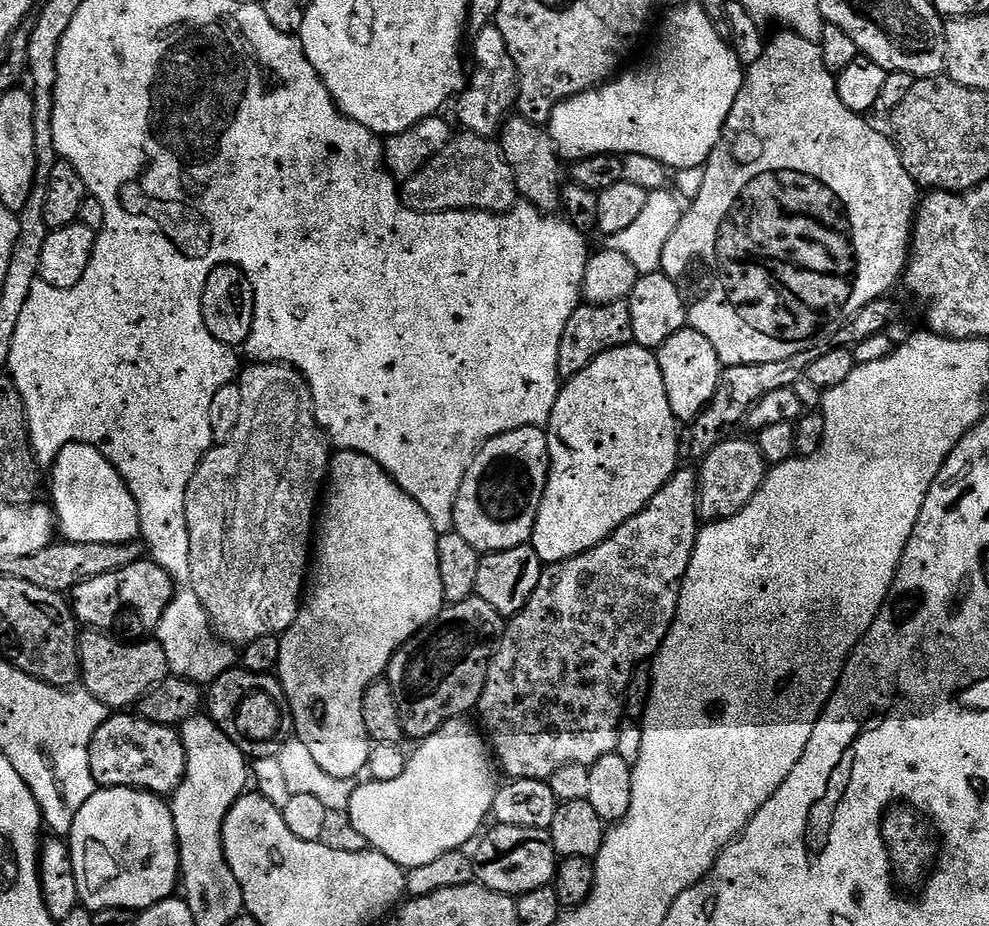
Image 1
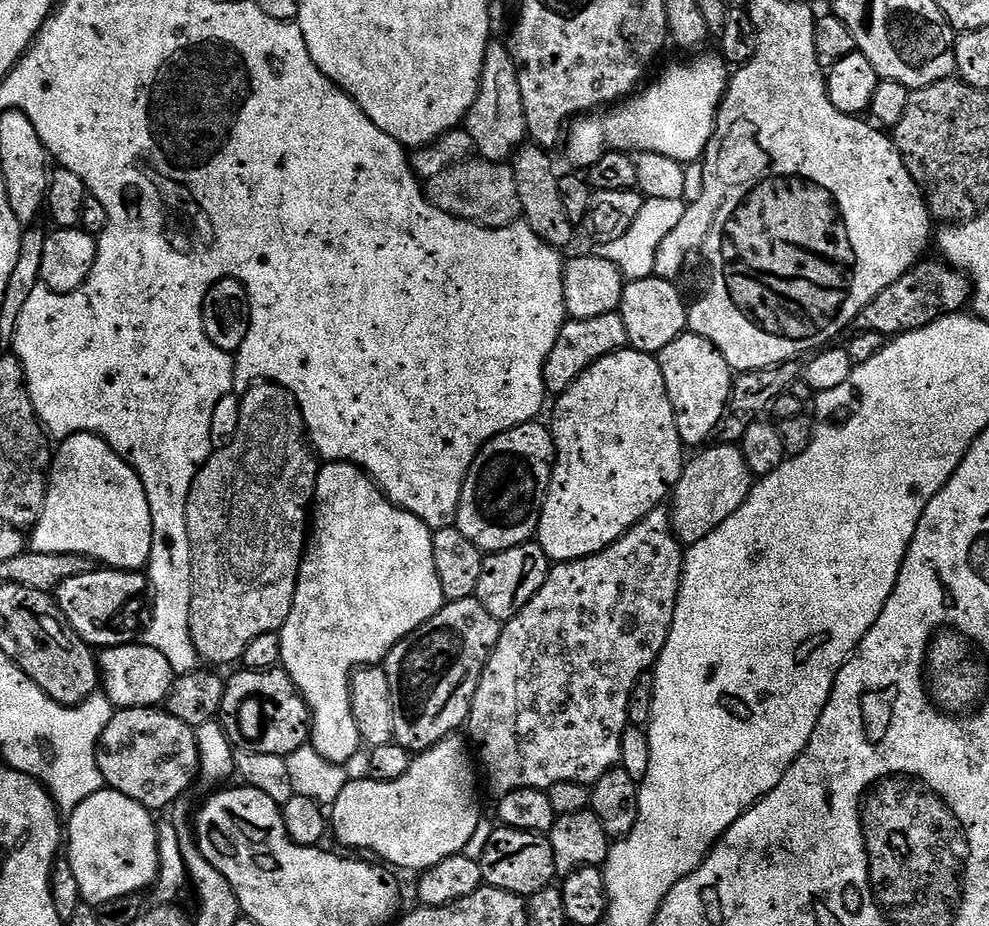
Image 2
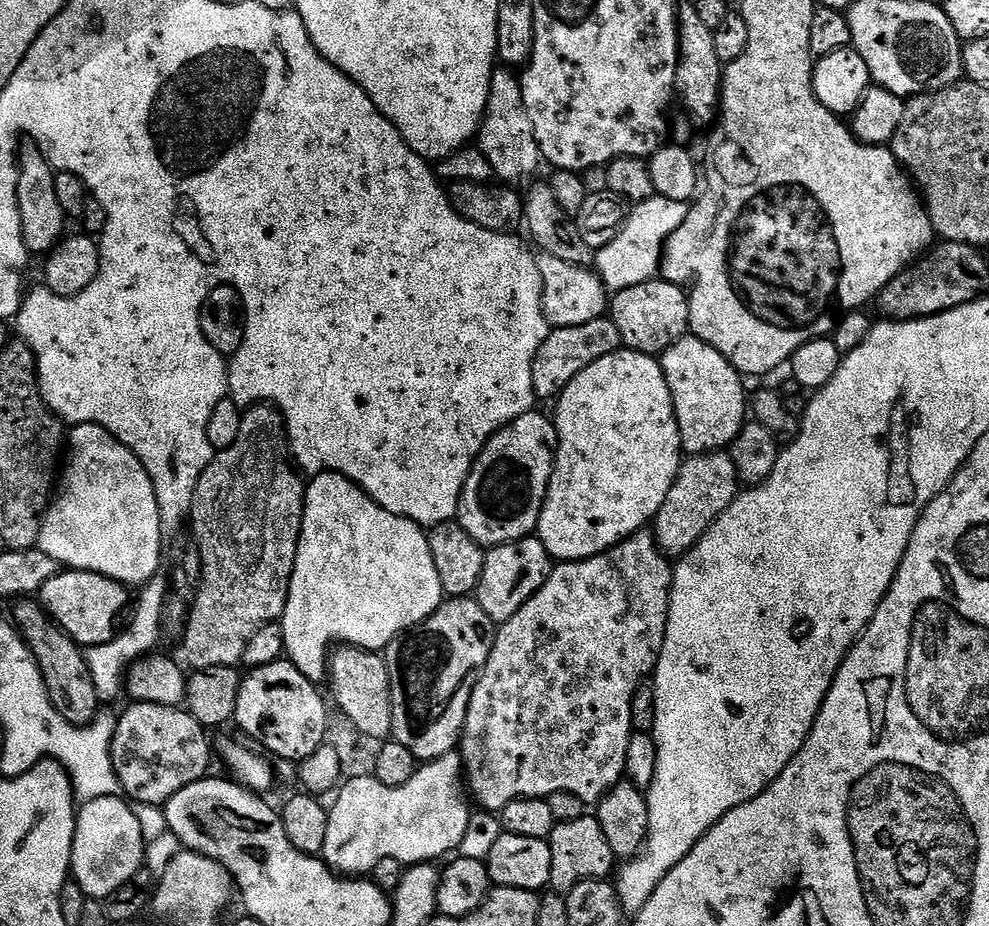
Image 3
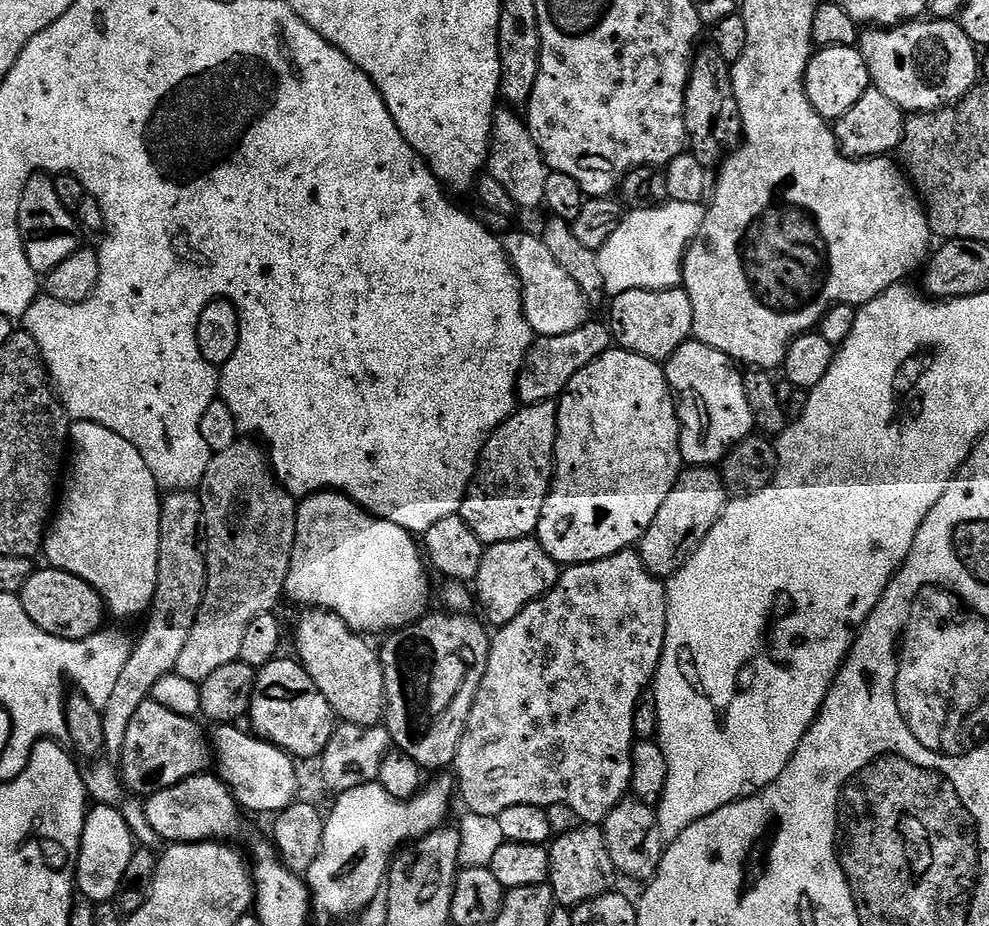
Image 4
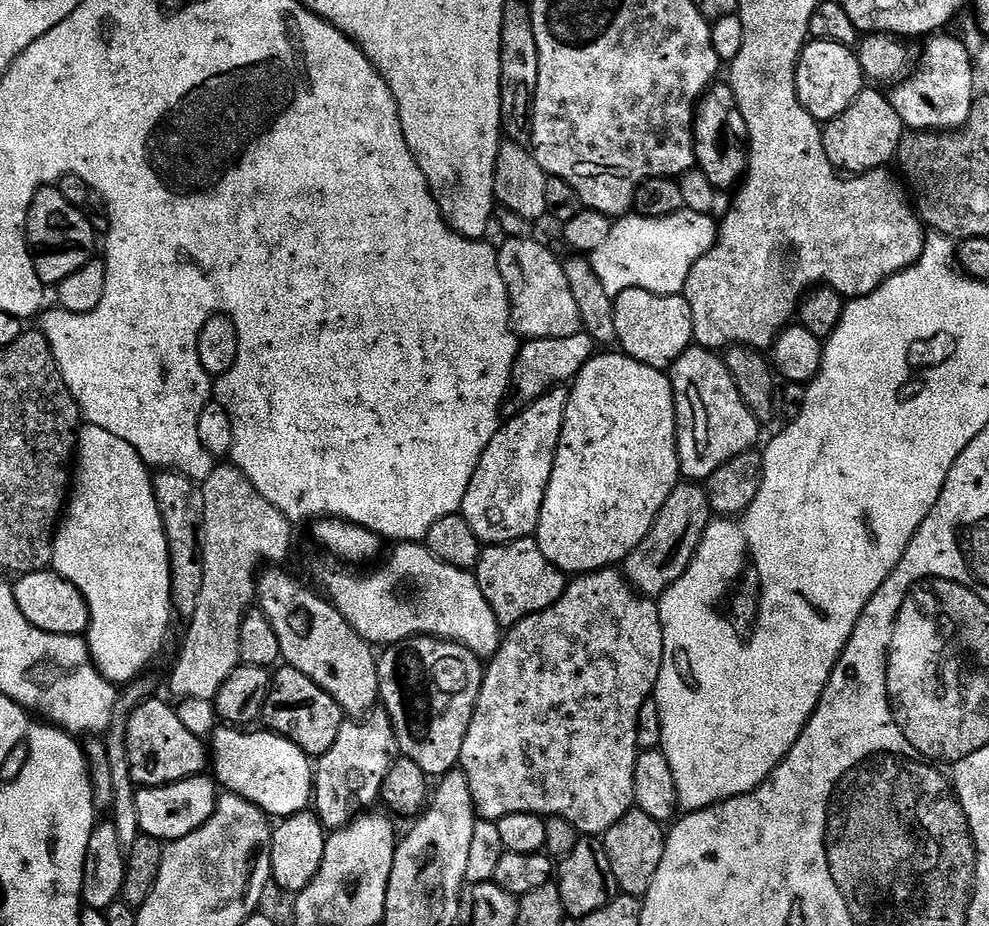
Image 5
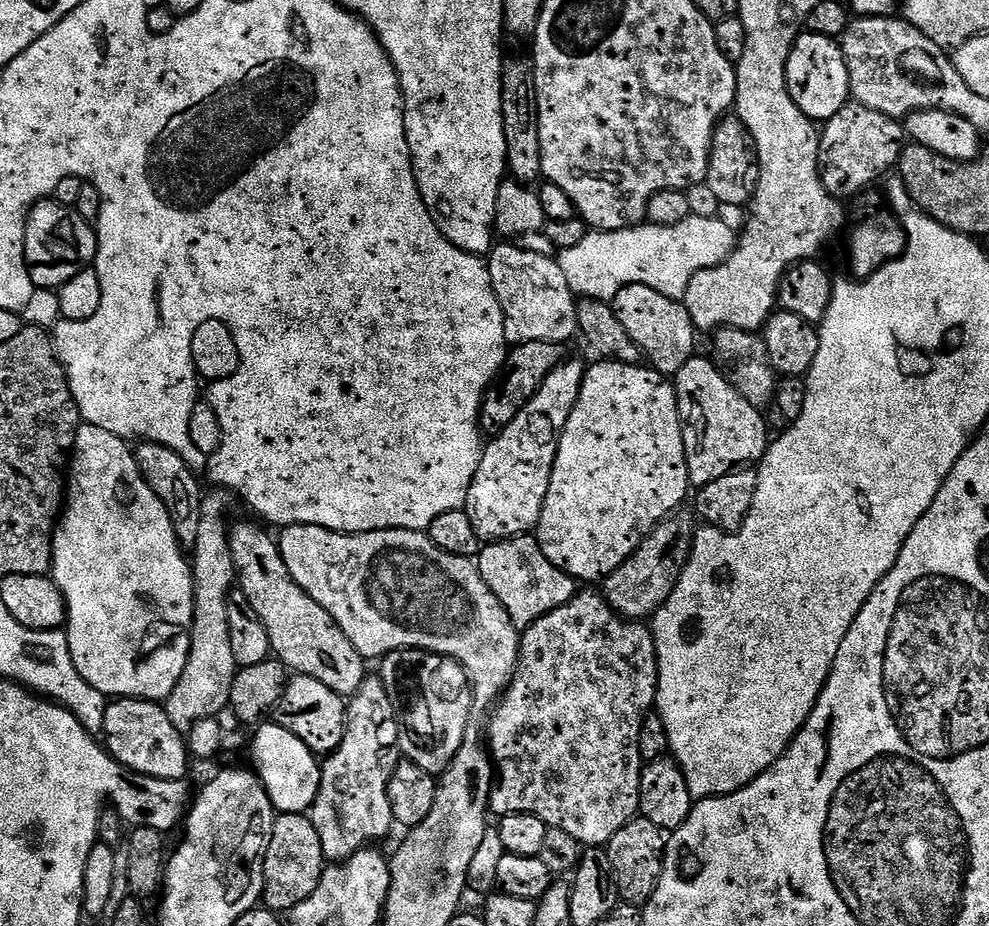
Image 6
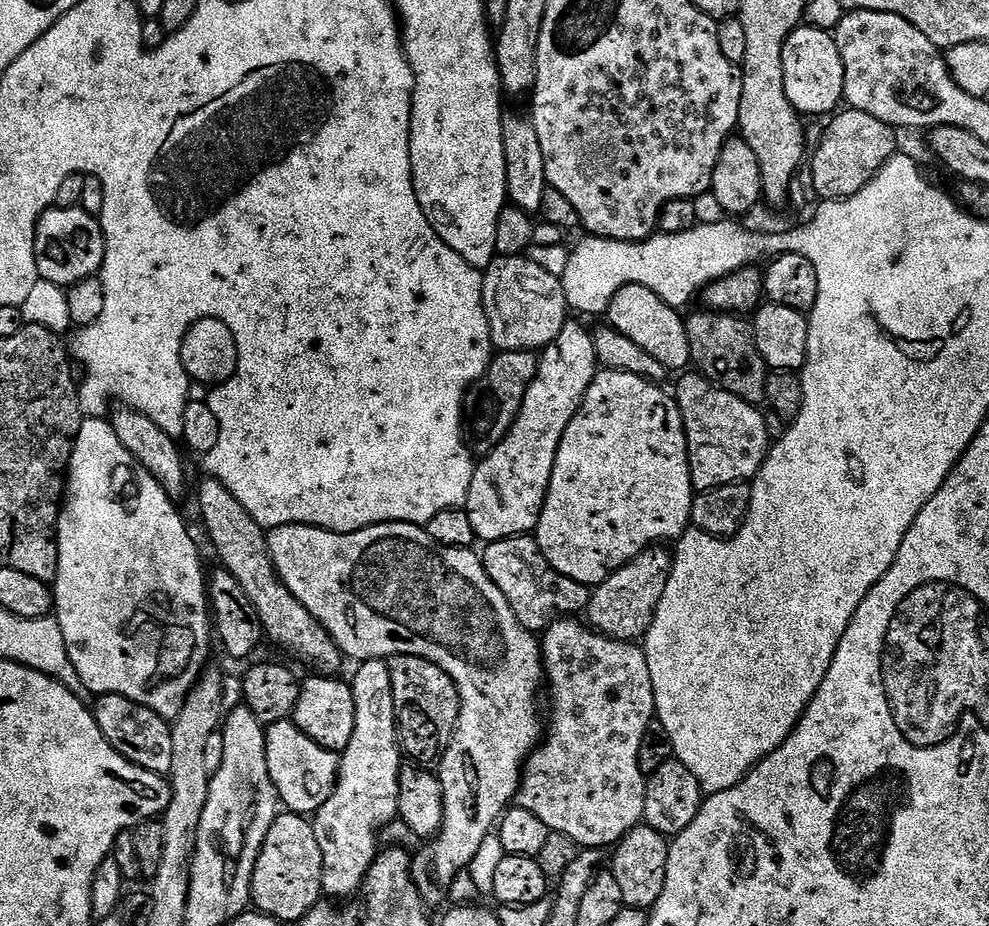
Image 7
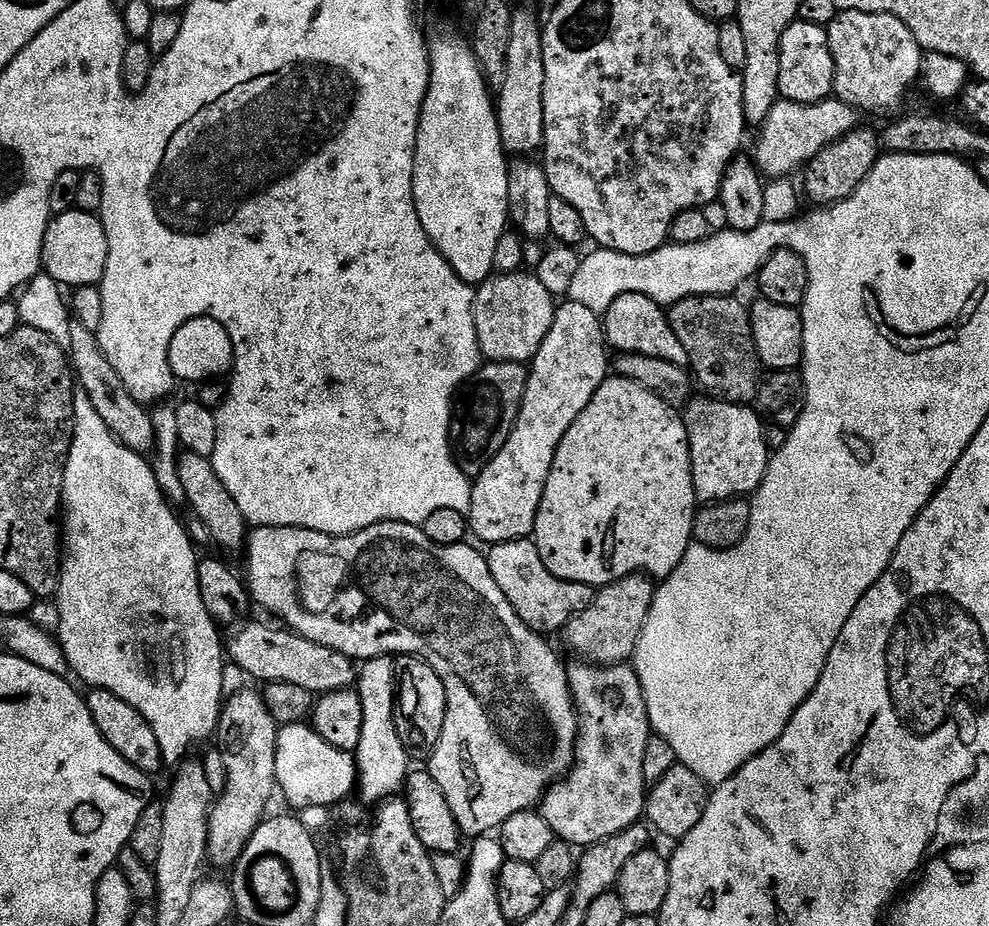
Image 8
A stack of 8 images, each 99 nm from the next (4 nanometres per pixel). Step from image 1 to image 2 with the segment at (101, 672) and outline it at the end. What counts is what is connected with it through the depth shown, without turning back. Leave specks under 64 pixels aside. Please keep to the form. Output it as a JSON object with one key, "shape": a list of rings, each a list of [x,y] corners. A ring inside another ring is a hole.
{"shape":[[[117,642],[101,651],[99,661],[99,683],[102,692],[116,710],[122,708],[155,708],[163,705],[172,693],[174,673],[170,662],[158,654],[149,644],[123,644]]]}

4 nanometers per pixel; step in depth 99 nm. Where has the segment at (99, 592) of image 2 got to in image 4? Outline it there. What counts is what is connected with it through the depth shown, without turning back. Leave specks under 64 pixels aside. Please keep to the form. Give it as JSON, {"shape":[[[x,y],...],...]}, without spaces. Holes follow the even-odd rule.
{"shape":[[[44,566],[41,572],[33,571],[18,595],[26,614],[30,614],[30,622],[46,630],[46,634],[54,634],[54,638],[85,640],[105,627],[106,605],[98,590],[61,568]]]}

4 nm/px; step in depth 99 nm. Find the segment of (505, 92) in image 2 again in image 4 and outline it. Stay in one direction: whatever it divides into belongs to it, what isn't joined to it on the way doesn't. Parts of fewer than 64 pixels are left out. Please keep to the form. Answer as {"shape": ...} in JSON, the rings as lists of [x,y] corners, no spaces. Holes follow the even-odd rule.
{"shape":[[[500,110],[492,120],[492,147],[488,153],[487,171],[498,180],[500,186],[510,194],[517,209],[540,208],[546,194],[546,178],[549,167],[545,164],[527,123],[515,116],[515,111]]]}

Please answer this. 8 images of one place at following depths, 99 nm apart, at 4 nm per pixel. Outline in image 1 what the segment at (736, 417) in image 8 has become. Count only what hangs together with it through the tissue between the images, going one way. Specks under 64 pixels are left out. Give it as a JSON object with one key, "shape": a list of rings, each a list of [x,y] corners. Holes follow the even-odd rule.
{"shape":[[[690,326],[678,330],[678,334],[666,338],[661,348],[655,349],[656,361],[662,370],[662,383],[666,385],[666,398],[670,398],[670,410],[677,421],[689,422],[698,418],[714,398],[718,390],[722,365],[714,342],[709,342],[703,334],[698,334]]]}

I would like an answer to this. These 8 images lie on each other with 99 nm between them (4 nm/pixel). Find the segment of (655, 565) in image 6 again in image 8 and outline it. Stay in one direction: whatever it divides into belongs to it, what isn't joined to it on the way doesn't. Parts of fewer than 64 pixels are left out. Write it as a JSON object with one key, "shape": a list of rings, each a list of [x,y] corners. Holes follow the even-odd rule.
{"shape":[[[643,574],[627,576],[613,584],[605,584],[597,591],[594,602],[582,610],[563,629],[562,637],[577,652],[581,661],[607,666],[628,664],[636,655],[638,638],[642,638],[642,626],[650,614],[650,606],[656,597],[657,585]]]}

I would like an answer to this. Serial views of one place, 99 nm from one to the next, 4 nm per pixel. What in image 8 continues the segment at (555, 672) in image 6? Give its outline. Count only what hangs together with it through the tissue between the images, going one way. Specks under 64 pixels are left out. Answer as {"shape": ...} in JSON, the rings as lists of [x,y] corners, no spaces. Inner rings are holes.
{"shape":[[[569,663],[567,669],[572,701],[576,703],[576,714],[580,717],[576,760],[563,781],[545,792],[538,811],[546,818],[546,826],[550,826],[557,841],[587,846],[614,838],[645,815],[642,761],[646,755],[646,742],[653,731],[635,667],[575,663]]]}

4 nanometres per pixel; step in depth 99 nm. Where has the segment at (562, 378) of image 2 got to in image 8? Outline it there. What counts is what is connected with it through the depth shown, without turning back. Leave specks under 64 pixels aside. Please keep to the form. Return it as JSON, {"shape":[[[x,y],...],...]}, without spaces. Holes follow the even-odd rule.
{"shape":[[[509,360],[485,363],[458,393],[452,413],[452,429],[448,437],[454,459],[469,478],[479,476],[482,470],[506,446],[506,438],[514,430],[522,398],[526,394],[528,368]]]}

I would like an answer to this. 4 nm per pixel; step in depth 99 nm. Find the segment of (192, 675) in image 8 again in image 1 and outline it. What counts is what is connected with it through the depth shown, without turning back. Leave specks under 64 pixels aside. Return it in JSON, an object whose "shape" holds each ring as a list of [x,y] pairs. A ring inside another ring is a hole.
{"shape":[[[67,444],[50,466],[52,472],[52,500],[50,507],[56,513],[58,532],[70,542],[106,542],[131,544],[140,536],[138,502],[128,489],[128,483],[118,474],[116,467],[89,444]]]}

